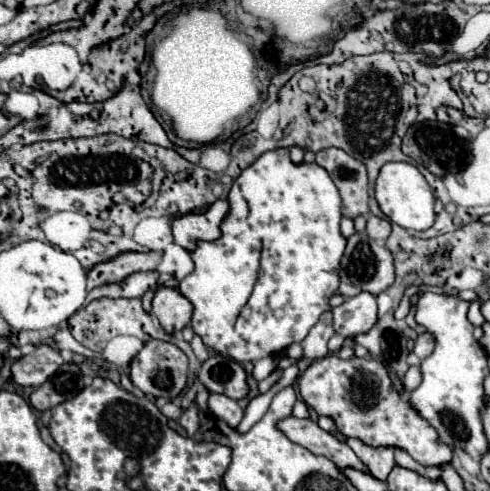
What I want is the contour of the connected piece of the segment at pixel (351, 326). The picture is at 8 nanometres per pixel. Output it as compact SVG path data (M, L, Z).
M359 293L333 309L333 329L343 337L367 333L377 323L375 295Z

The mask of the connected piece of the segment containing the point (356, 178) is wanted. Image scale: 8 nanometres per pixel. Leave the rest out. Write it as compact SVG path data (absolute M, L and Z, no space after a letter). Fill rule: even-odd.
M325 149L317 153L317 165L323 167L337 185L343 199L343 217L355 219L367 215L367 169L341 149Z

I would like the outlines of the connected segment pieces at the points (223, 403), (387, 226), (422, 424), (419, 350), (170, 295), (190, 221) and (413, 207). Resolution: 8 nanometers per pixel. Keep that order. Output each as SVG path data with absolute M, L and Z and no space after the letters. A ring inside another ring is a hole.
M209 395L209 411L229 427L237 427L243 419L243 409L235 399L229 399L227 395Z
M373 215L367 217L367 235L371 239L375 239L377 243L385 243L389 233L391 233L391 223L387 219L379 219Z
M327 355L323 359L317 359L301 375L301 397L311 409L317 411L317 415L331 417L337 431L343 433L345 437L355 437L355 439L371 445L371 447L399 447L399 449L405 449L421 465L441 467L443 463L451 463L453 449L447 447L447 445L441 445L437 441L437 431L425 419L421 419L411 409L409 403L405 403L399 397L399 393L393 389L393 383L389 379L387 369L383 367L381 361L359 359L359 357L353 357L353 359L345 361L345 359L339 359L337 355Z
M429 333L419 335L415 341L415 355L419 359L425 359L427 355L431 355L431 351L433 351L433 337Z
M161 287L153 297L151 313L159 319L161 327L169 335L179 333L191 321L191 311L191 303L177 289Z
M215 201L205 213L189 213L173 219L175 243L187 251L195 251L199 241L219 239L219 223L227 217L227 201Z
M387 163L381 167L379 177L377 177L377 187L375 187L375 199L379 203L379 209L383 215L391 221L397 223L403 229L413 229L413 231L425 231L433 225L435 221L435 197L431 187L427 185L425 177L419 173L419 169L411 163Z

